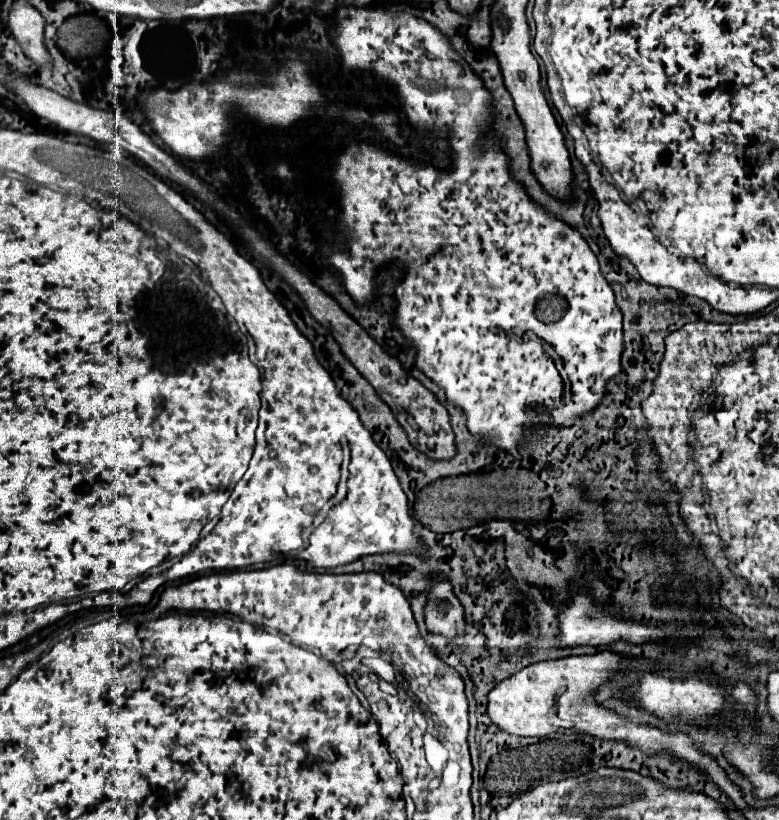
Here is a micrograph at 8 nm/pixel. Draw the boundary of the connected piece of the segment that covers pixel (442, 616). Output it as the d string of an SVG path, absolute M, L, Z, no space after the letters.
M439 580L431 588L429 602L425 606L427 630L431 634L439 634L445 638L455 638L465 634L463 608L455 598L451 584L447 580Z

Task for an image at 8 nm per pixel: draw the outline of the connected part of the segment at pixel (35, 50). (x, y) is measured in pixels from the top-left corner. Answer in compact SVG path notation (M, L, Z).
M15 2L9 10L9 28L17 42L21 44L27 58L31 58L37 64L49 64L49 52L43 42L43 30L45 30L45 18L37 8L31 4L19 4Z

